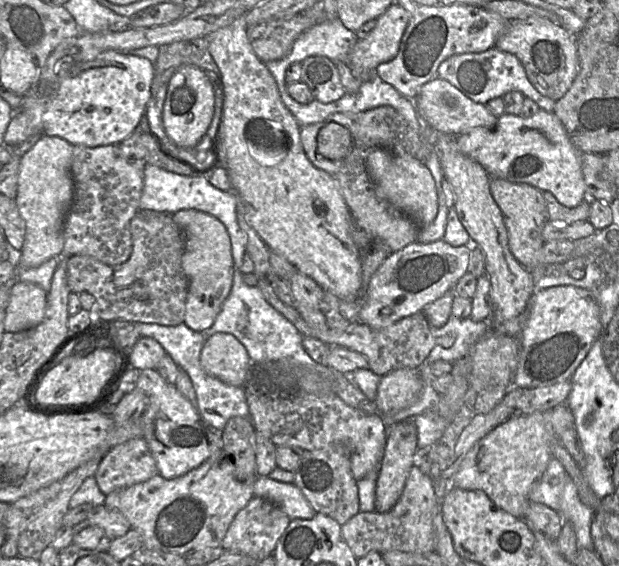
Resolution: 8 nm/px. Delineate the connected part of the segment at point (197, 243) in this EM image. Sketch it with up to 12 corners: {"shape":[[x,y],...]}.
{"shape":[[186,209],[171,216],[185,234],[189,287],[184,324],[203,332],[232,288],[224,224]]}

